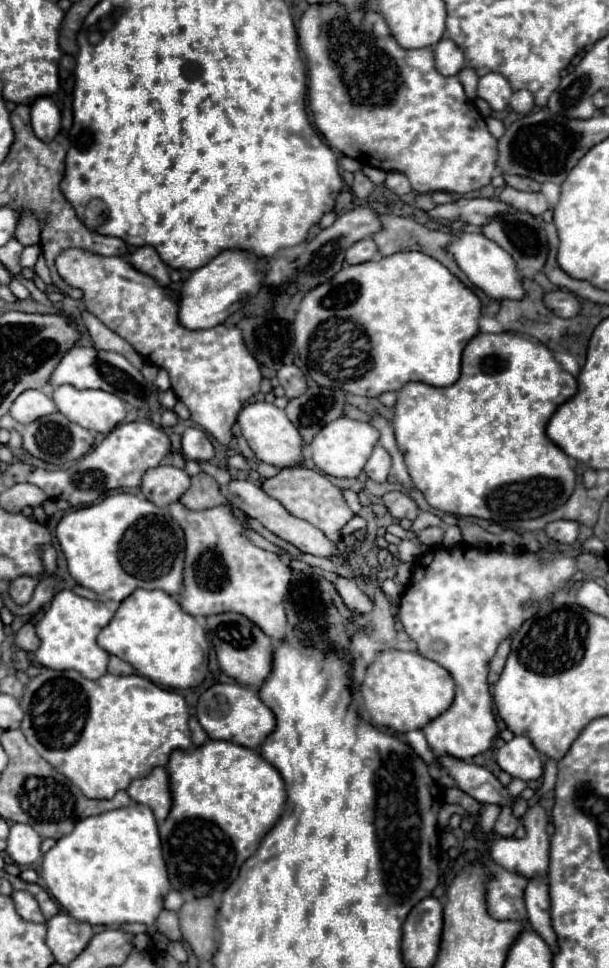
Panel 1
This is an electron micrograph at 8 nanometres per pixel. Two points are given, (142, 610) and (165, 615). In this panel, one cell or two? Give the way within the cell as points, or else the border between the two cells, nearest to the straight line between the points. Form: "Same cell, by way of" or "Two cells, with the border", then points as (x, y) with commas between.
Same cell, by way of (148, 615)

